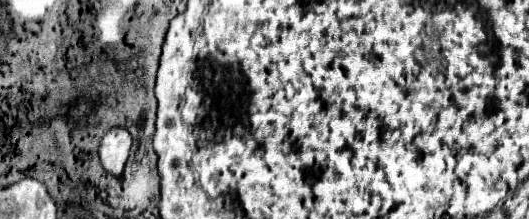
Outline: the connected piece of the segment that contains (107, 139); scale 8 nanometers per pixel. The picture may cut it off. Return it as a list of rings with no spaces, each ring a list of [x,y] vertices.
[[[111,127],[99,141],[99,161],[105,171],[121,175],[123,165],[129,157],[131,135],[125,127]]]

